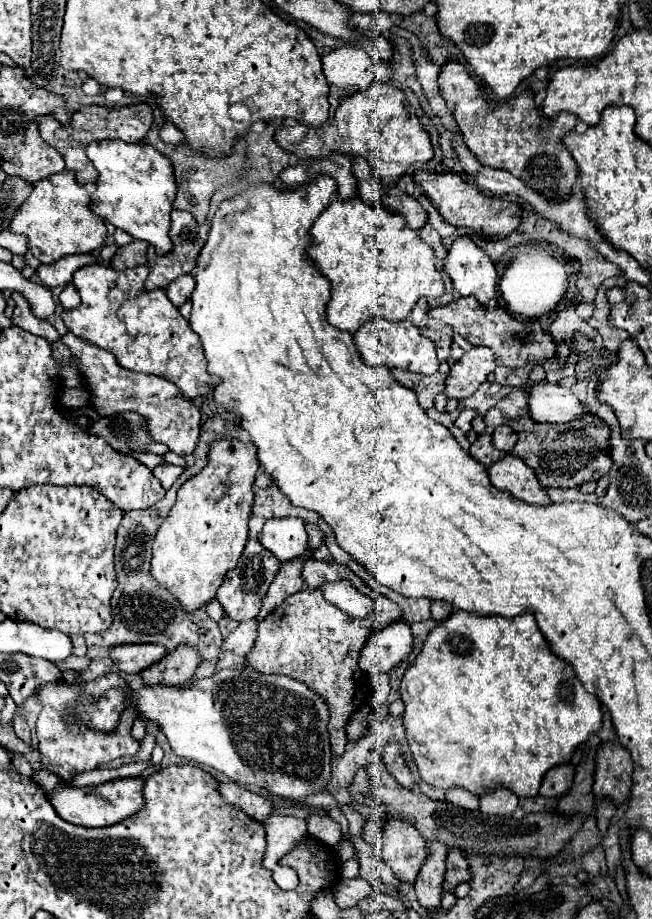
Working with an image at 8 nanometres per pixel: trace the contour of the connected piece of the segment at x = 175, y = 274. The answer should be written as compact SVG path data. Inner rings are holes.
M173 210L171 212L171 230L169 236L173 240L173 252L165 256L157 256L153 252L147 254L149 258L149 276L145 280L147 290L167 288L171 280L191 274L197 266L199 252L203 248L203 240L199 236L199 224L191 212Z

